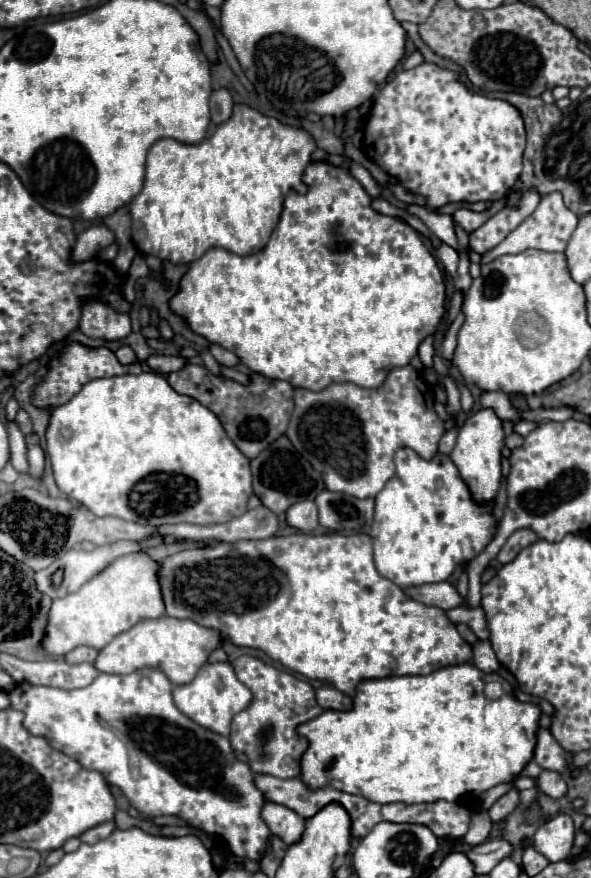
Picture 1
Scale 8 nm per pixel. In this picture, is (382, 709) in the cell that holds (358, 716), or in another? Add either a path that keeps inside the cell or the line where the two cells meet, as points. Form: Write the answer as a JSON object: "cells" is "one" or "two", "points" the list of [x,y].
{"cells":"one","points":[[371,717]]}

